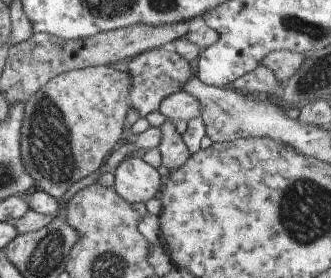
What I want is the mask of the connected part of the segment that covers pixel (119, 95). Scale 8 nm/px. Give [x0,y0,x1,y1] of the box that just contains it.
[19,65,130,201]

